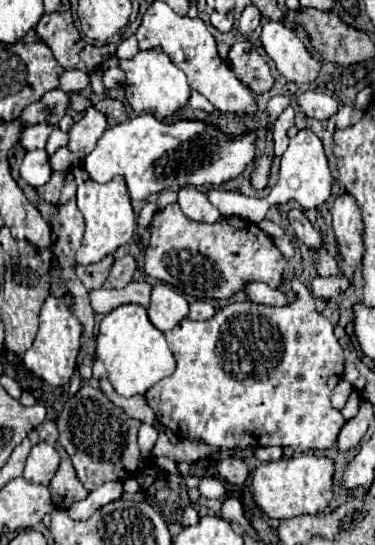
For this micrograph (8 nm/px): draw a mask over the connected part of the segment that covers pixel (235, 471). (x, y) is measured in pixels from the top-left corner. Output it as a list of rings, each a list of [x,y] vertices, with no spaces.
[[[233,456],[221,460],[219,466],[217,466],[217,470],[219,470],[219,476],[225,482],[235,484],[235,486],[241,486],[247,480],[247,476],[249,476],[247,464],[243,460],[239,460],[239,458],[233,458]]]

